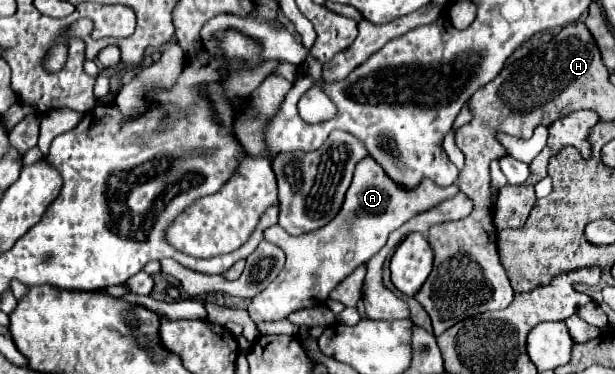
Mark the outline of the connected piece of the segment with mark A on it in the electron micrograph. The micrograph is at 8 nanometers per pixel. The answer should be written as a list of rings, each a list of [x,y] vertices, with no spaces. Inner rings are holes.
[[[364,157],[356,165],[354,179],[350,189],[346,191],[344,205],[340,207],[332,223],[320,227],[320,231],[310,231],[296,237],[288,235],[280,225],[274,225],[264,231],[265,240],[272,241],[280,245],[280,249],[284,249],[286,267],[280,273],[280,277],[276,277],[260,295],[256,295],[250,301],[248,305],[250,318],[256,323],[283,320],[298,309],[324,303],[330,291],[344,277],[348,277],[358,265],[366,263],[372,255],[376,255],[384,247],[388,235],[394,229],[404,225],[414,215],[434,209],[438,203],[450,199],[458,192],[456,184],[436,187],[436,183],[432,183],[430,179],[424,179],[424,183],[420,183],[420,187],[414,187],[412,191],[404,191],[404,187],[388,179],[384,169],[372,157]]]

